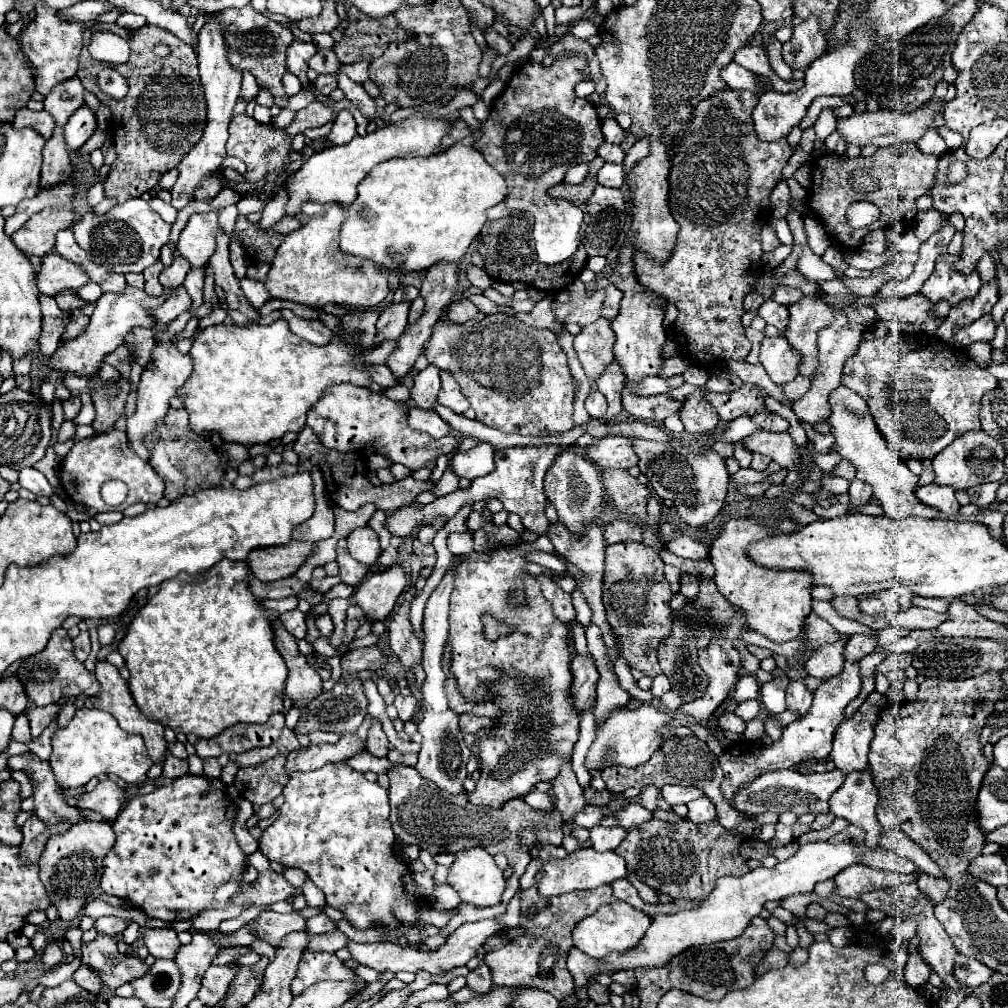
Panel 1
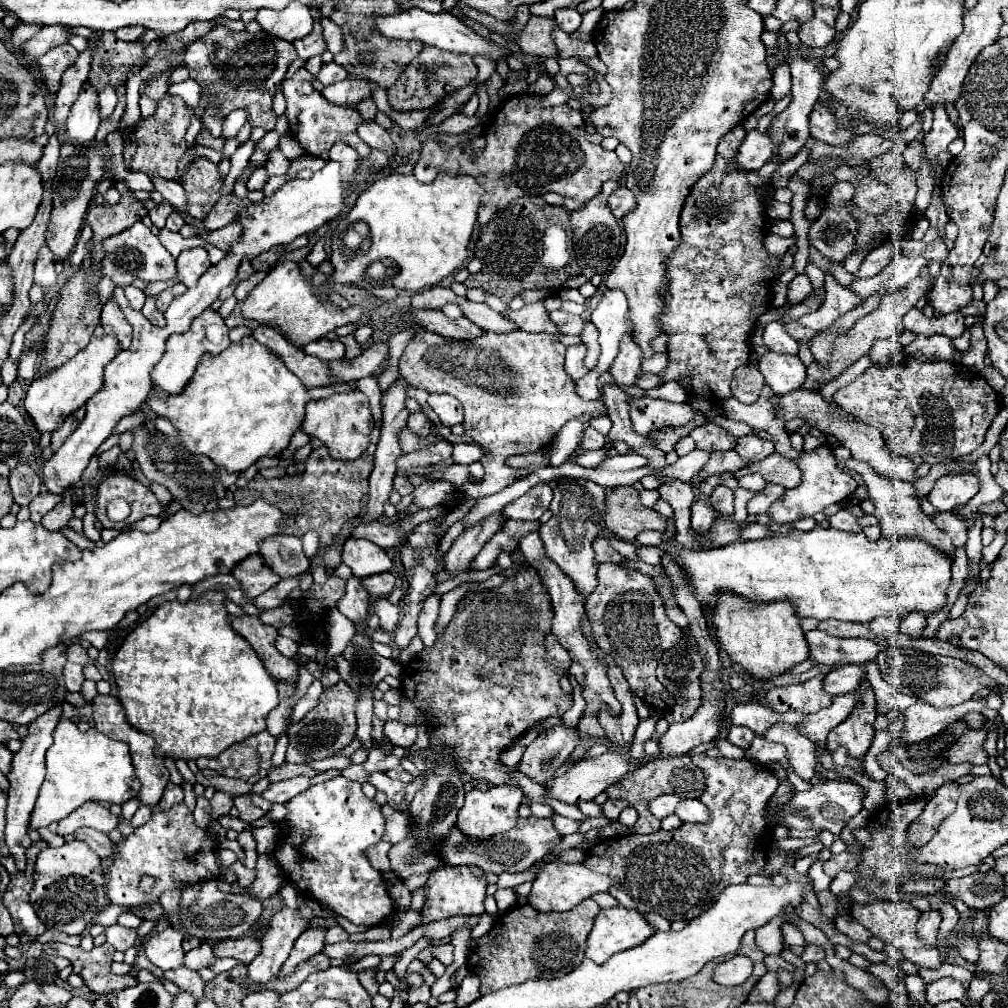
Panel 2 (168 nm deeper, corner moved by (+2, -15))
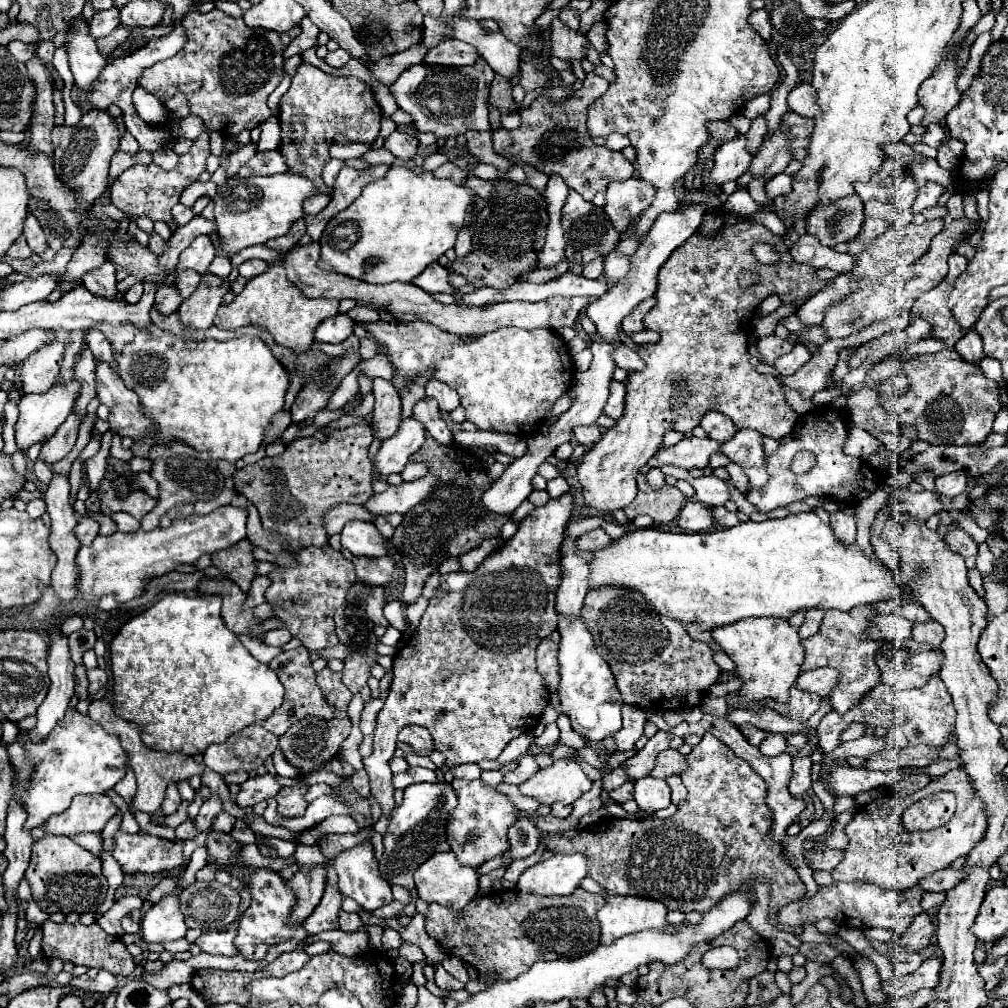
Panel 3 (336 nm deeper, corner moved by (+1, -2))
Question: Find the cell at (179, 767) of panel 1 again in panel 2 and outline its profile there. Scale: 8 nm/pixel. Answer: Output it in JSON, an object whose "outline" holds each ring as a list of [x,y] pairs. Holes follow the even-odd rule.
{"outline":[[[168,783],[166,785],[166,791],[158,803],[160,809],[170,809],[174,803],[180,803],[184,799],[184,791],[180,785],[174,785],[174,783]]]}

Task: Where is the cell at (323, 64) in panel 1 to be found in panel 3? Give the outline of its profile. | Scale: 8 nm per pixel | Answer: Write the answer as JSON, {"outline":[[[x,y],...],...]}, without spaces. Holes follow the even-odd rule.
{"outline":[[[337,48],[335,52],[329,52],[329,54],[325,56],[325,62],[327,62],[329,66],[333,66],[333,68],[341,68],[341,66],[345,66],[345,64],[349,62],[349,58],[351,58],[349,52]]]}

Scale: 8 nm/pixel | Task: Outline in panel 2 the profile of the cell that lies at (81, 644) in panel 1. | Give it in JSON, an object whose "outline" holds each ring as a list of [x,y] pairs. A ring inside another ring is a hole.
{"outline":[[[66,663],[64,667],[64,679],[66,679],[66,687],[68,691],[80,691],[82,683],[84,683],[84,673],[82,673],[82,665],[76,663]]]}

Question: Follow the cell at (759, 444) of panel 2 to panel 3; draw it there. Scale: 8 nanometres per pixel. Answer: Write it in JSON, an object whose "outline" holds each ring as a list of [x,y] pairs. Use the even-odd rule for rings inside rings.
{"outline":[[[739,430],[729,442],[721,444],[721,452],[743,468],[751,488],[765,486],[769,475],[763,464],[763,436],[755,430]]]}

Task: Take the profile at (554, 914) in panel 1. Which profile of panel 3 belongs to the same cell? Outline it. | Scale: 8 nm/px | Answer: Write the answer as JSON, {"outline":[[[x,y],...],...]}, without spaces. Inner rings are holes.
{"outline":[[[577,888],[569,896],[535,896],[523,894],[517,890],[503,890],[487,896],[477,896],[469,906],[465,906],[463,916],[453,908],[439,904],[429,904],[425,912],[425,930],[439,944],[445,942],[445,948],[451,956],[471,964],[480,973],[478,980],[492,985],[494,979],[489,976],[495,970],[501,978],[517,978],[539,960],[557,960],[557,958],[577,958],[593,946],[599,946],[601,928],[597,920],[597,910],[605,906],[601,894],[589,894],[583,888]],[[433,928],[443,928],[443,932],[433,932]]]}

